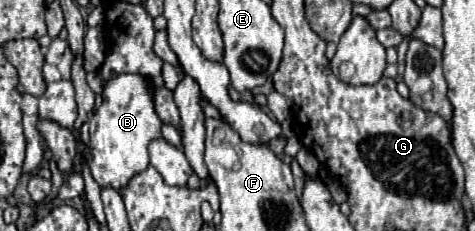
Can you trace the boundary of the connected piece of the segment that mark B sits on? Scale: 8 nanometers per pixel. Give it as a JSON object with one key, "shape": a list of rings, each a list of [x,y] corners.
{"shape":[[[121,74],[105,82],[103,104],[91,118],[91,154],[89,168],[95,182],[101,188],[121,190],[129,184],[133,176],[149,166],[147,146],[149,142],[161,138],[163,122],[155,114],[153,94],[145,76]]]}

